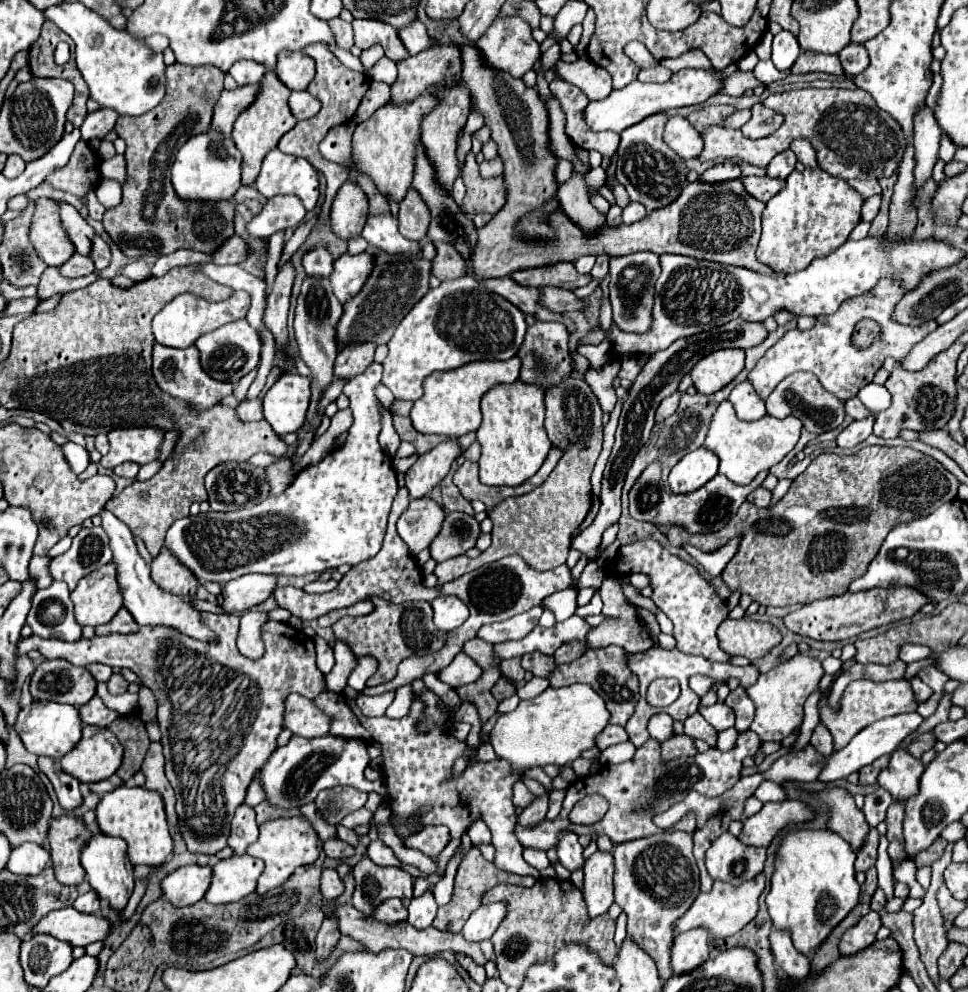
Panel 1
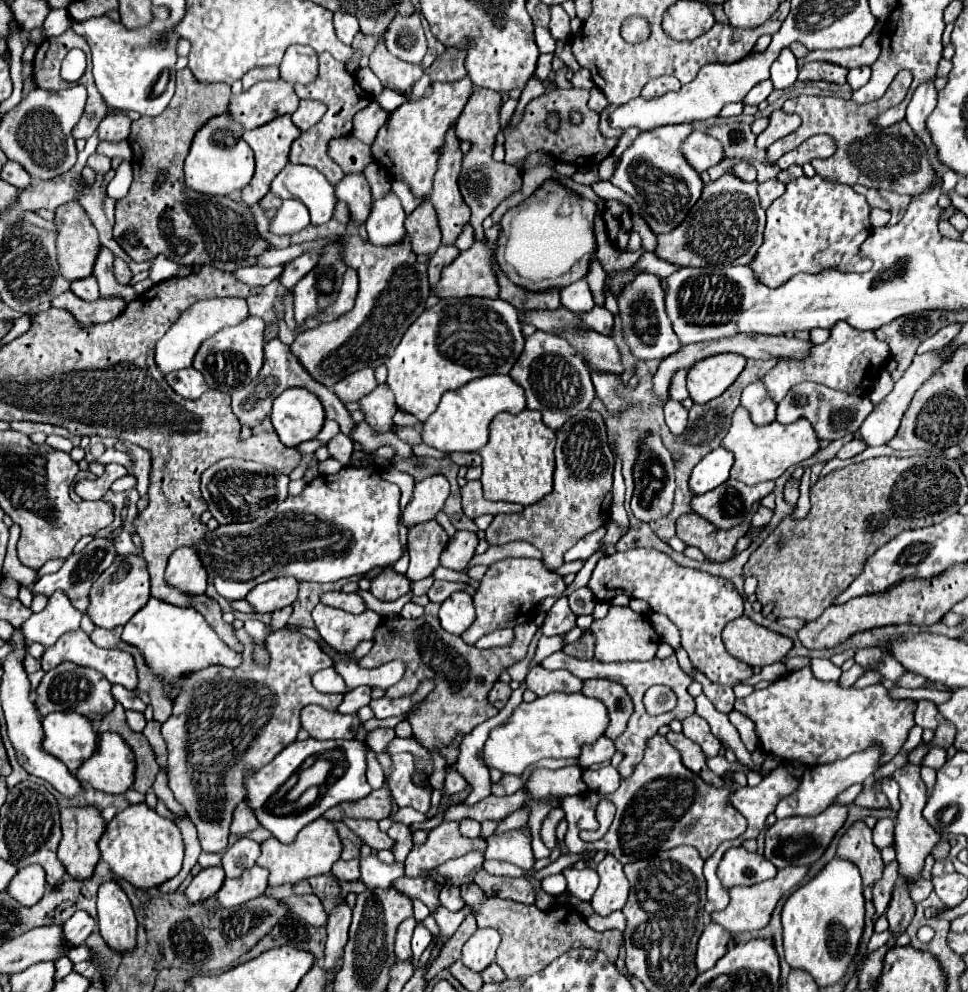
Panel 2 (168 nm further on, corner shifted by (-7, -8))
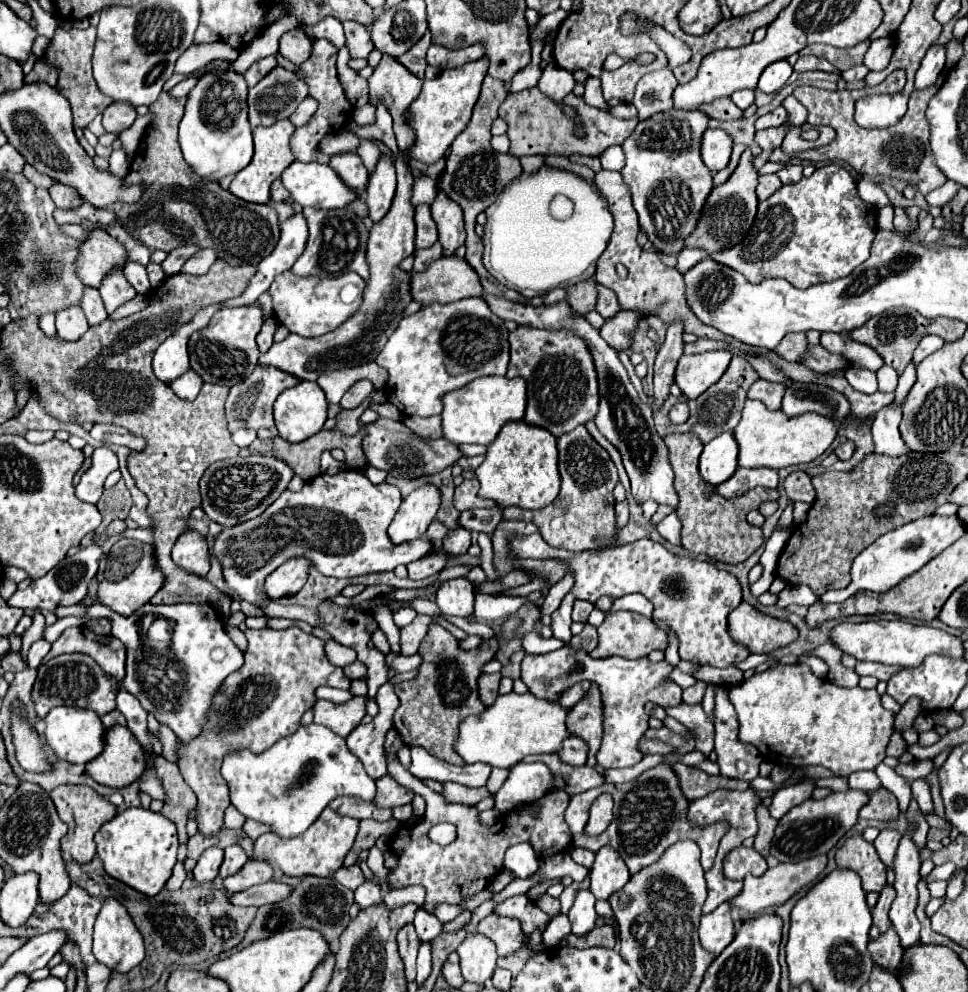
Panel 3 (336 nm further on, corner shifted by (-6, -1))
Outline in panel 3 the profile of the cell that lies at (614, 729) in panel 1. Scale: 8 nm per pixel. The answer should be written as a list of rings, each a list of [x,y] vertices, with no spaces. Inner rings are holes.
[[[570,736],[568,740],[564,740],[564,748],[558,752],[558,756],[572,766],[584,766],[586,758],[588,758],[588,744],[578,738],[578,736]]]

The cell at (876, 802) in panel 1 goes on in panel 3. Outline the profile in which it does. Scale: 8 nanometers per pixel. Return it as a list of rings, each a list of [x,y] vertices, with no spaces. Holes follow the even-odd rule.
[[[884,828],[880,830],[878,838],[874,840],[874,846],[876,846],[876,852],[880,856],[880,860],[886,864],[886,866],[892,866],[892,860],[894,860],[894,854],[896,854],[896,848],[898,848],[898,840],[900,840],[900,832],[898,830],[892,830],[892,828]]]

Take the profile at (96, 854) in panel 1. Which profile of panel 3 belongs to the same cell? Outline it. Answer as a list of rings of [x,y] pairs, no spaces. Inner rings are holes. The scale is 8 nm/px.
[[[108,896],[102,902],[100,914],[96,918],[96,926],[94,926],[94,956],[96,956],[98,962],[106,964],[108,968],[112,968],[116,972],[128,972],[130,968],[134,968],[136,964],[140,964],[144,960],[142,934],[136,928],[134,920],[130,918],[126,906],[114,896]]]

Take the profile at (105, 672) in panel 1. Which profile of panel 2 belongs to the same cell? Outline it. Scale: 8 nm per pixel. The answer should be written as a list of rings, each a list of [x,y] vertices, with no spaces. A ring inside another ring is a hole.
[[[113,685],[113,697],[115,697],[115,701],[121,703],[127,711],[139,711],[139,713],[143,713],[145,707],[147,707],[147,705],[139,699],[137,691],[129,691],[129,689],[121,687],[121,685]]]

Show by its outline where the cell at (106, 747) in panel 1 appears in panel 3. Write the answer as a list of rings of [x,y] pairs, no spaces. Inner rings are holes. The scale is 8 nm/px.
[[[112,726],[104,736],[104,750],[86,764],[86,774],[112,788],[124,788],[144,772],[142,746],[126,726]]]

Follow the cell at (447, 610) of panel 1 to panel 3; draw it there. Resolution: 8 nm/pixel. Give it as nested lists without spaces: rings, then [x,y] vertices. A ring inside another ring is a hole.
[[[468,578],[448,580],[436,592],[436,604],[444,616],[468,618],[474,612],[474,586]]]

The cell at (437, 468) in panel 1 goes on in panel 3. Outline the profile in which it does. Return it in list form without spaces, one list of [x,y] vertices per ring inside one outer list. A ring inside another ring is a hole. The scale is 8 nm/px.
[[[424,484],[416,488],[410,496],[402,500],[388,534],[394,544],[402,544],[414,538],[422,538],[436,518],[440,508],[440,488],[434,484]]]

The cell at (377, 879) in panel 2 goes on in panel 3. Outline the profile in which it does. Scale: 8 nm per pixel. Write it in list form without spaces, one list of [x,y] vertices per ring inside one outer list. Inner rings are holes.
[[[364,880],[364,884],[360,884],[354,892],[354,900],[360,904],[360,908],[368,908],[372,904],[378,904],[382,902],[382,896],[380,896],[380,886],[372,880]]]

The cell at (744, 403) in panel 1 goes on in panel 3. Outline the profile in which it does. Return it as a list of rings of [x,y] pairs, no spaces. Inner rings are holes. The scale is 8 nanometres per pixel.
[[[756,380],[750,390],[748,390],[748,398],[754,398],[754,400],[760,400],[764,402],[766,408],[770,410],[780,410],[780,402],[782,402],[782,396],[784,396],[786,388],[782,384],[776,384],[776,382],[768,382],[768,380]]]

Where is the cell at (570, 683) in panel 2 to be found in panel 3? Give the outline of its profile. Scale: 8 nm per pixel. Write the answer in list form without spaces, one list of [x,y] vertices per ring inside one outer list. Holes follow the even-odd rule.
[[[578,682],[578,684],[574,684],[572,688],[568,688],[568,690],[564,690],[562,694],[560,694],[560,704],[564,704],[564,706],[568,706],[568,708],[572,708],[582,696],[584,696],[584,692],[588,690],[588,682]]]

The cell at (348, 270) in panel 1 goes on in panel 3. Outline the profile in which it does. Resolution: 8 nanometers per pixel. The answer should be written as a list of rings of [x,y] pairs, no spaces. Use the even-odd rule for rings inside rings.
[[[284,272],[276,276],[276,280],[270,286],[270,296],[274,302],[274,316],[280,324],[284,324],[290,332],[300,336],[322,336],[338,328],[356,308],[360,306],[364,290],[364,280],[356,272],[346,272],[338,278],[330,280],[316,280],[312,278],[300,278],[292,272]]]

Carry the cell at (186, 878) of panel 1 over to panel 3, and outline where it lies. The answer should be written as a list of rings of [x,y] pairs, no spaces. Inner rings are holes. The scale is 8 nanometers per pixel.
[[[208,848],[204,854],[198,858],[198,864],[194,866],[194,880],[198,884],[210,884],[218,878],[218,870],[222,864],[224,852],[220,848]]]

